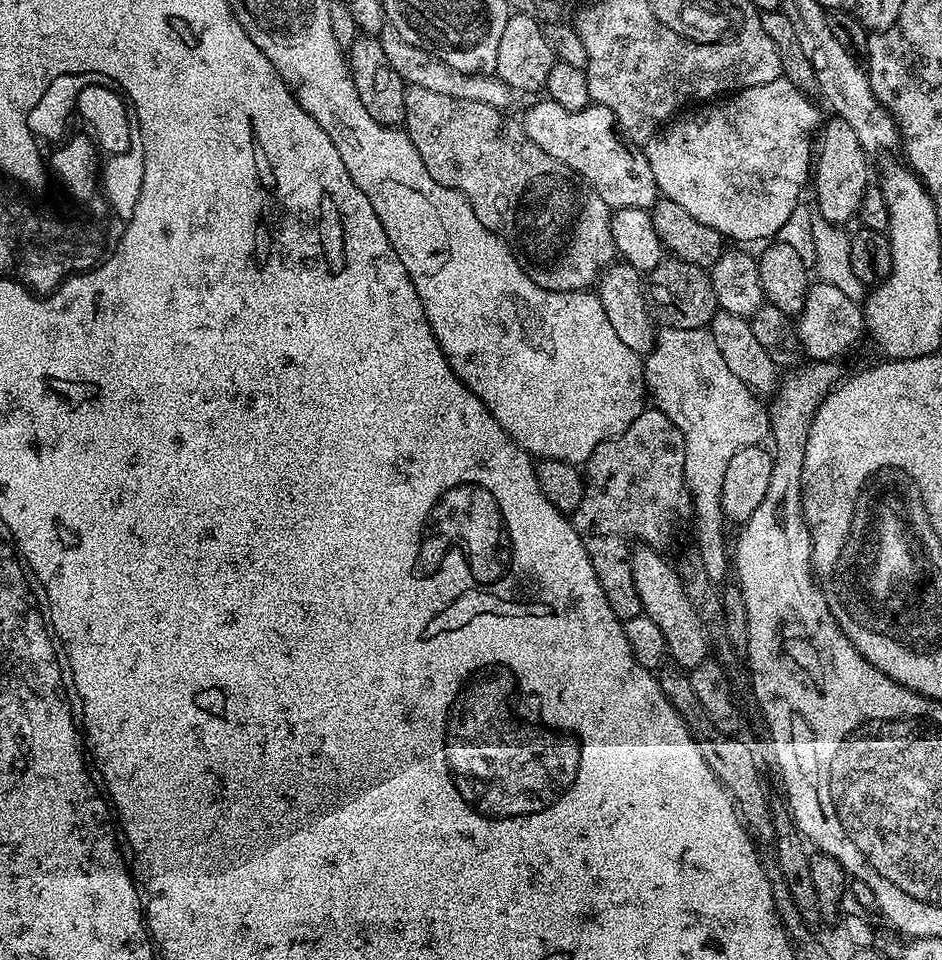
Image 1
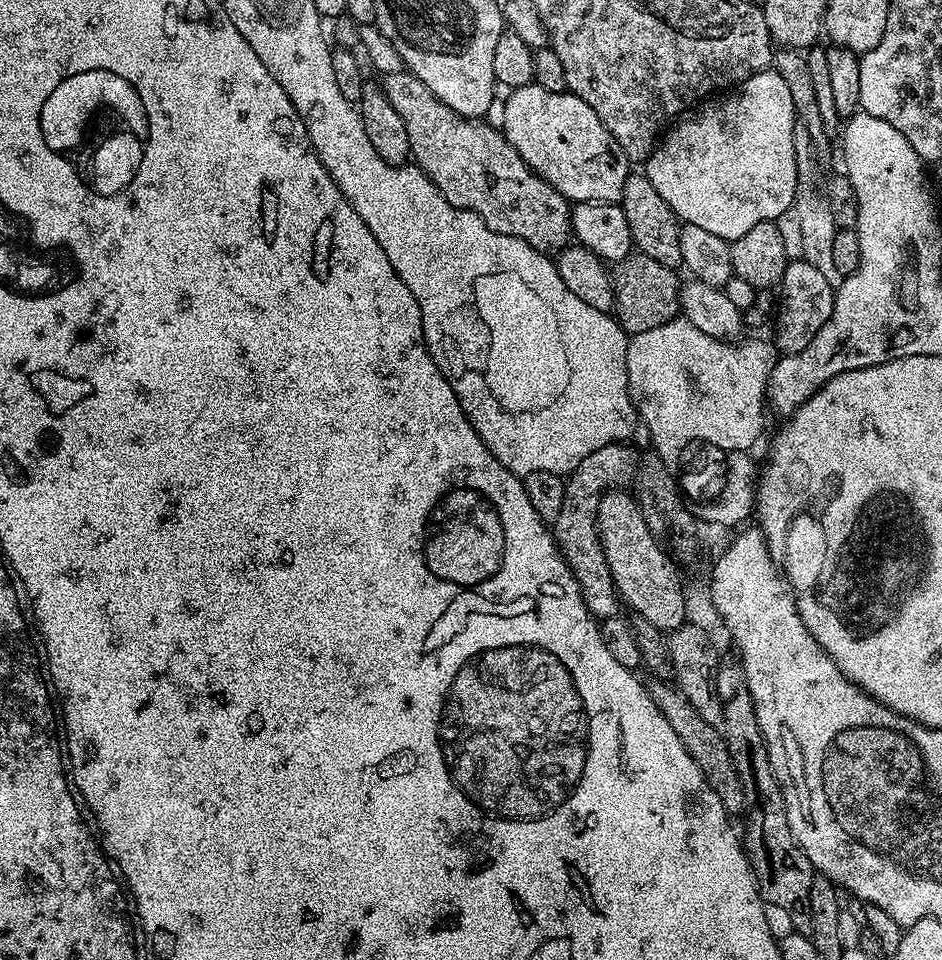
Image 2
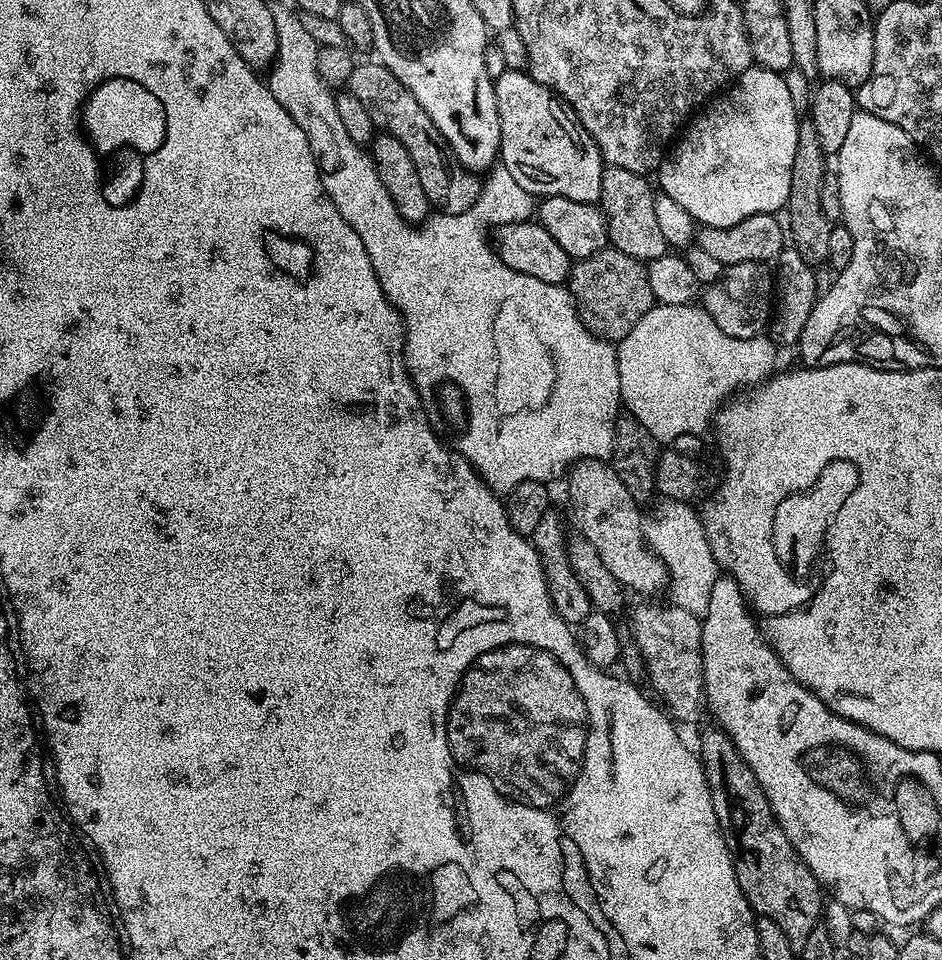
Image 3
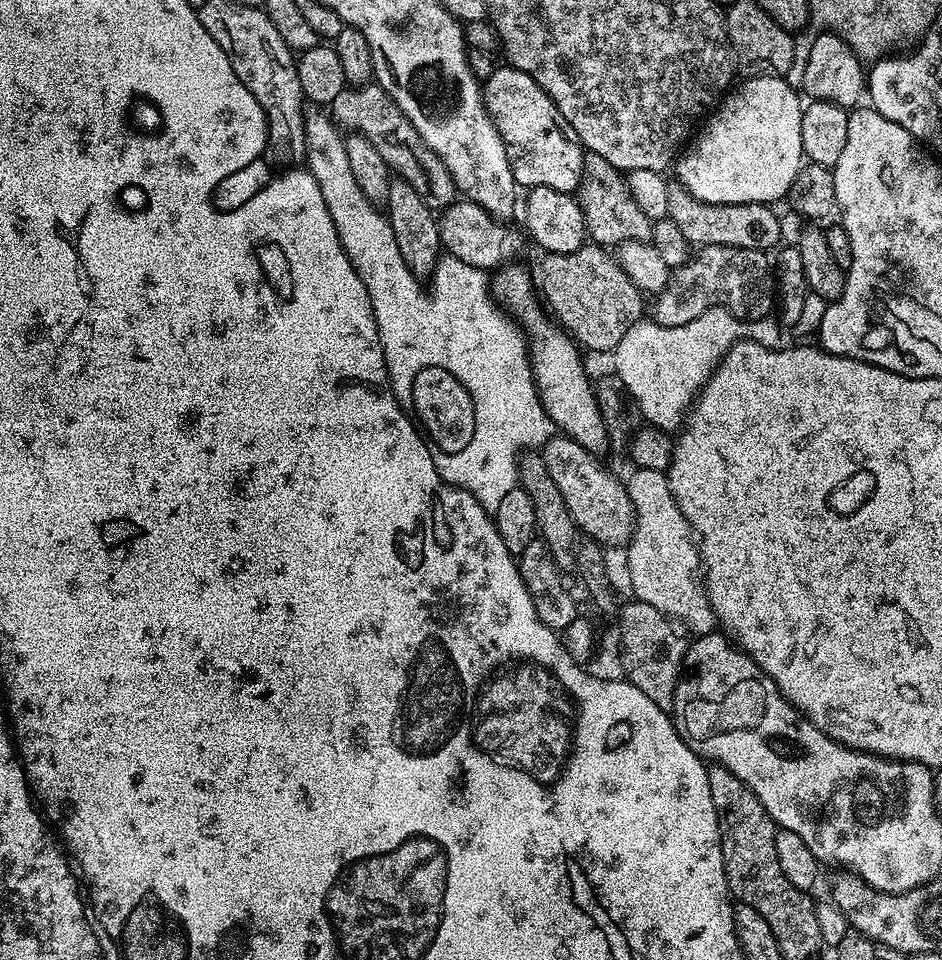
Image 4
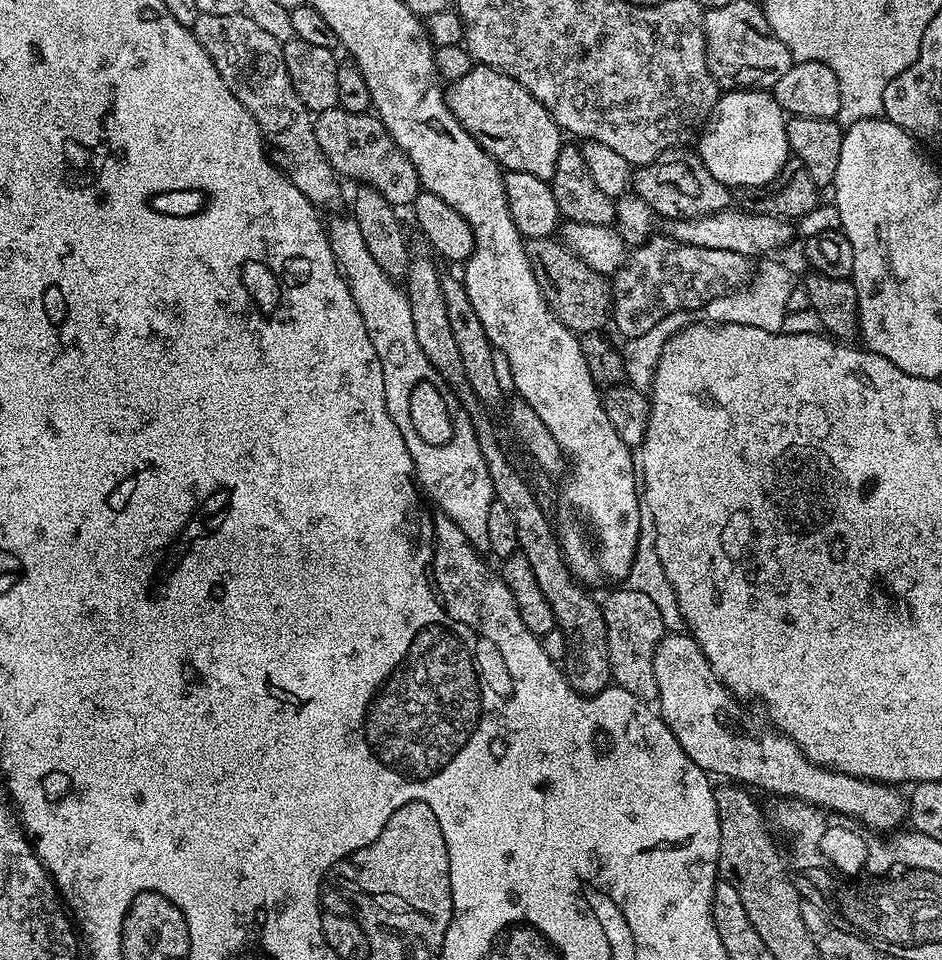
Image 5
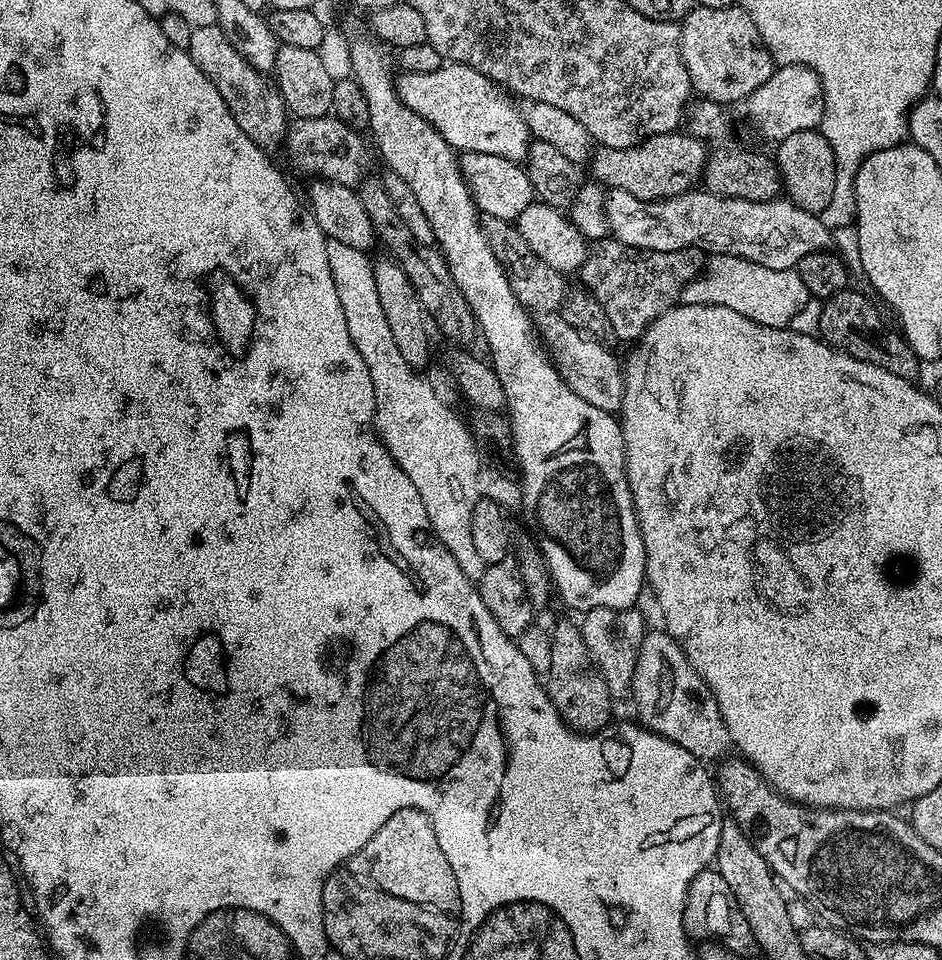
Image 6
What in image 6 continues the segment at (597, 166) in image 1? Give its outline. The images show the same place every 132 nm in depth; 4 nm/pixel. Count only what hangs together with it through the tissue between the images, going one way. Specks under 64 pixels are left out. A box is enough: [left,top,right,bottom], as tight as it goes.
[395,62,530,161]

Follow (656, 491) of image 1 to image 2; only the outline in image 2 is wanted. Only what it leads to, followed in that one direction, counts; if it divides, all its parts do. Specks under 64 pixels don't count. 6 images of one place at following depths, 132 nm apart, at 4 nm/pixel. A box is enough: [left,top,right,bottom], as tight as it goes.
[551,442,638,622]

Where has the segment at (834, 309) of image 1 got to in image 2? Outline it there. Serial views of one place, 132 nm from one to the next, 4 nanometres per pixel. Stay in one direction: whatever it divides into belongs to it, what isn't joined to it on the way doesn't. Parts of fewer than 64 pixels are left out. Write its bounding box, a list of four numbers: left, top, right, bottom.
[774,260,836,356]

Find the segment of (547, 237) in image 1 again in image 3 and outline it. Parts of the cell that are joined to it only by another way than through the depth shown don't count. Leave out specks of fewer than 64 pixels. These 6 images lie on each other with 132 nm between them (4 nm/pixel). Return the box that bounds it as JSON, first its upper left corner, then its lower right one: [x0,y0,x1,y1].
[346,63,482,216]

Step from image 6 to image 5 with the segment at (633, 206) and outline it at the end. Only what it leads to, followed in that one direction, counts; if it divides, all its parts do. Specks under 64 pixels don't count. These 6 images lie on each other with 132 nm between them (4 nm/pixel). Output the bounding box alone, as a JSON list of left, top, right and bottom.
[667,206,793,258]

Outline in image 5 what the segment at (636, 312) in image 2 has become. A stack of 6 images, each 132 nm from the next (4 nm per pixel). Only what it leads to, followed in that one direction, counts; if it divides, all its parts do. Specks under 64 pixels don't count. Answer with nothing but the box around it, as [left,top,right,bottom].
[524,236,612,332]

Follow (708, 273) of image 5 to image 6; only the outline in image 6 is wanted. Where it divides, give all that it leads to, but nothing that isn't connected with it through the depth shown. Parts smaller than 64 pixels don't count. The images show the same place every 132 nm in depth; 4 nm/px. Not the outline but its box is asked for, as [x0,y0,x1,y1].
[579,238,706,342]

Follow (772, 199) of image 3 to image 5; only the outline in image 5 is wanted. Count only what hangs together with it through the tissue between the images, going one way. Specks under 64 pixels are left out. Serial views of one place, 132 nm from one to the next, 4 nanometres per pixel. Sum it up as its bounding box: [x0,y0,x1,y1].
[698,88,790,190]

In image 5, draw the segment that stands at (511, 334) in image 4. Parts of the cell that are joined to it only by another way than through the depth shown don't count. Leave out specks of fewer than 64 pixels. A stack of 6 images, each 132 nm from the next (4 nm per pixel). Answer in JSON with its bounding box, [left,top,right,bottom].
[326,214,496,550]

